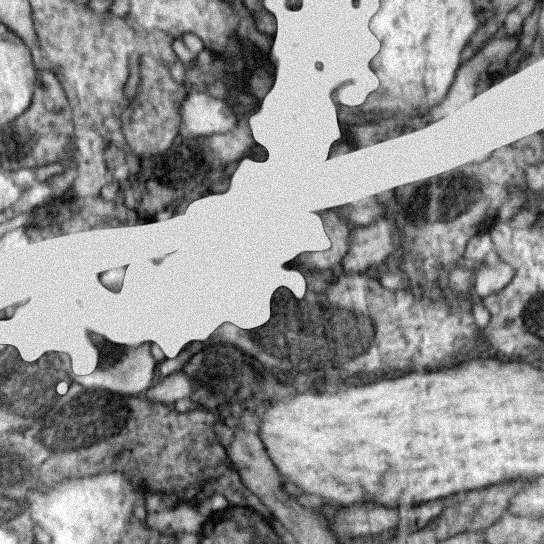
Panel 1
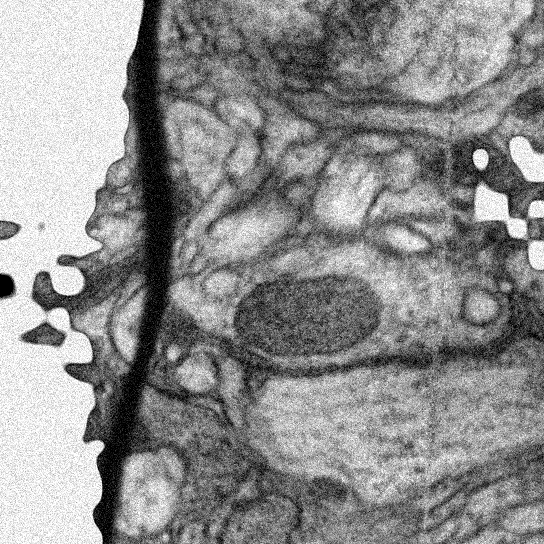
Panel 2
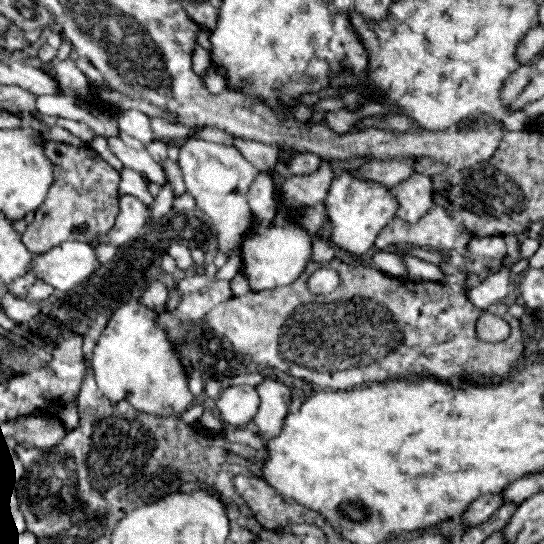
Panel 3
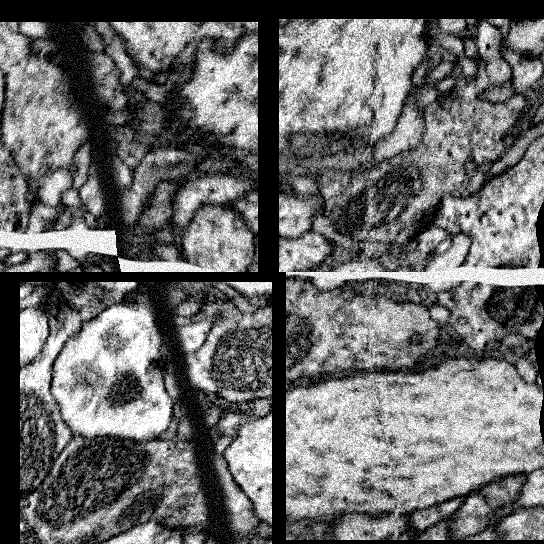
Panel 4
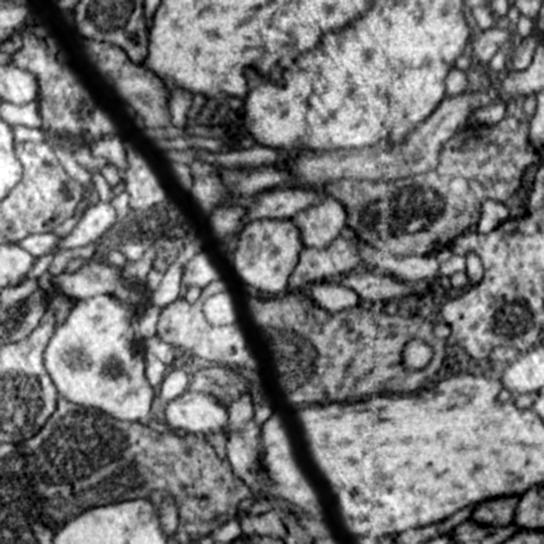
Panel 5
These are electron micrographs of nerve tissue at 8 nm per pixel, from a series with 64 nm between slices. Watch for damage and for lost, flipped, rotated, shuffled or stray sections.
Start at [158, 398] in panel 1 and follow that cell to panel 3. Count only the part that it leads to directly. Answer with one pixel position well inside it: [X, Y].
[239, 405]

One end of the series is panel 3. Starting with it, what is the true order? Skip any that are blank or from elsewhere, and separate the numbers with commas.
3, 2, 5, 4, 1

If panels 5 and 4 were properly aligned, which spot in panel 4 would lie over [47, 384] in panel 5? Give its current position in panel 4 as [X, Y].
[53, 416]

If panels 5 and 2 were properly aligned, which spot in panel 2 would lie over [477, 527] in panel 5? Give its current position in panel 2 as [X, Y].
[524, 479]

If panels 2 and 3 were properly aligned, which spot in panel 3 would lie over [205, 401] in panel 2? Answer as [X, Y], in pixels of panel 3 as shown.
[246, 436]

